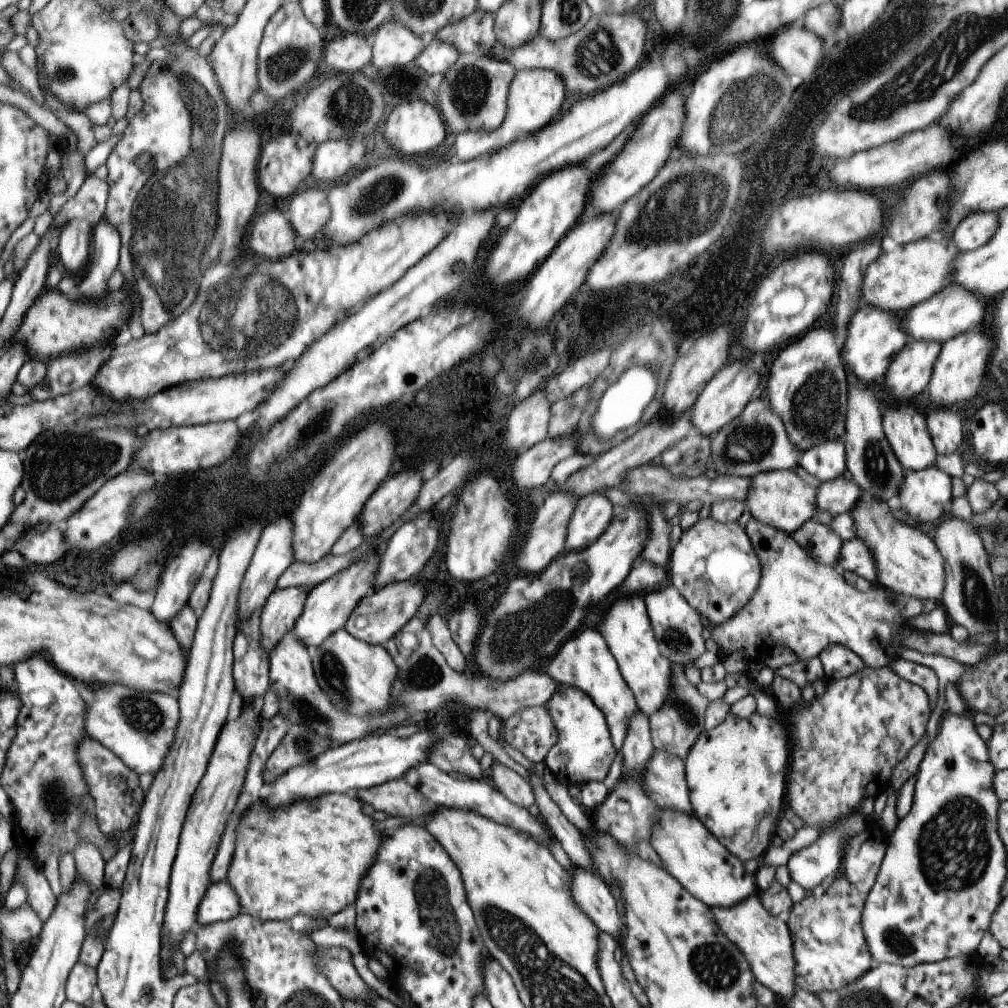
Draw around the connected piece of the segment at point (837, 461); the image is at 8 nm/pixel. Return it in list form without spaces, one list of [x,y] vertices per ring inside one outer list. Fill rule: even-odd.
[[[841,438],[831,439],[801,452],[798,466],[820,482],[830,481],[842,476],[845,459],[844,442]]]

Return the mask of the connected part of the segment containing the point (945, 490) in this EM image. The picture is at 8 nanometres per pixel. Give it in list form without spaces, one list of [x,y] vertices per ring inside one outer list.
[[[934,464],[919,470],[908,470],[902,476],[895,496],[900,500],[900,509],[919,523],[935,522],[949,509],[952,500],[950,476],[941,472]]]

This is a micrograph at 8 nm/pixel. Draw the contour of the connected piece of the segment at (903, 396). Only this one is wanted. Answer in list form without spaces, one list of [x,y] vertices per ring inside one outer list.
[[[907,340],[905,346],[892,358],[885,373],[885,386],[897,400],[907,400],[925,390],[933,370],[933,365],[940,351],[938,342],[926,340]]]

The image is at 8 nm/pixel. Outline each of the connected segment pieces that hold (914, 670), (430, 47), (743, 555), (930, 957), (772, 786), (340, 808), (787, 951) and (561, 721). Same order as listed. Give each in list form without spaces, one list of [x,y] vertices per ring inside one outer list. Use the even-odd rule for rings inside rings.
[[[900,657],[889,663],[887,668],[897,674],[900,679],[921,687],[927,696],[929,704],[931,706],[936,704],[937,677],[931,668],[929,669]]]
[[[437,37],[431,41],[415,57],[414,64],[428,75],[444,74],[444,72],[457,60],[458,52],[455,47],[440,41]]]
[[[708,516],[697,519],[687,530],[681,531],[677,542],[671,543],[667,574],[669,582],[687,604],[706,616],[708,629],[727,620],[749,600],[759,582],[760,564],[745,531],[739,528],[736,521],[722,523]]]
[[[944,707],[943,713],[937,724],[935,738],[926,747],[925,754],[914,774],[914,793],[910,810],[901,818],[893,832],[887,837],[885,852],[880,862],[873,886],[864,897],[865,904],[862,908],[862,931],[867,952],[874,964],[887,963],[911,968],[919,963],[937,963],[943,959],[952,959],[959,955],[975,953],[977,945],[983,934],[988,930],[991,915],[1003,898],[1000,893],[1000,884],[1004,884],[1006,848],[1001,844],[996,831],[996,814],[999,799],[992,789],[992,776],[996,770],[989,762],[986,744],[975,731],[975,726],[969,713],[953,714]]]
[[[756,712],[746,719],[727,713],[719,726],[701,731],[682,761],[693,816],[701,821],[729,854],[742,863],[751,858],[759,859],[770,846],[774,824],[785,807],[783,800],[789,750],[783,728],[775,722],[775,718],[765,718]]]
[[[347,792],[325,793],[275,808],[268,807],[259,798],[248,810],[245,809],[234,830],[234,849],[225,880],[237,895],[239,912],[261,922],[287,922],[295,915],[329,918],[345,905],[353,905],[361,877],[373,863],[383,836],[374,828],[374,821],[363,815],[360,808],[356,792]]]
[[[751,893],[730,907],[711,907],[709,912],[725,938],[745,957],[754,980],[768,988],[773,995],[789,998],[796,989],[793,982],[794,960],[791,937],[786,924],[770,915],[760,903],[759,895]]]
[[[561,684],[543,706],[546,706],[557,733],[555,744],[549,748],[543,760],[554,780],[566,787],[580,786],[589,781],[602,782],[617,754],[607,730],[604,714],[601,714],[584,692]]]

